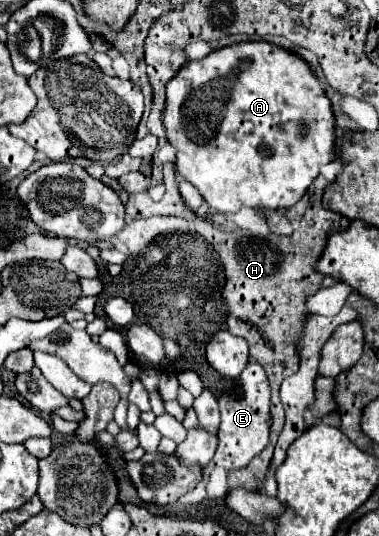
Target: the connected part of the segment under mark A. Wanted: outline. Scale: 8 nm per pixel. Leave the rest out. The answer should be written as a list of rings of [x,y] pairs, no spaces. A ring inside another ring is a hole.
[[[240,41],[228,47],[220,47],[214,53],[206,55],[198,61],[188,61],[184,67],[166,83],[166,109],[164,109],[164,127],[168,133],[170,145],[176,149],[176,171],[180,177],[184,177],[188,183],[192,183],[204,201],[208,203],[212,213],[238,213],[242,207],[254,207],[254,209],[286,209],[292,207],[302,199],[310,183],[318,177],[318,169],[324,163],[336,161],[340,157],[340,151],[334,143],[334,113],[332,103],[326,97],[326,89],[320,83],[320,79],[312,73],[310,65],[300,59],[296,53],[282,49],[278,45],[266,43],[266,41]]]

